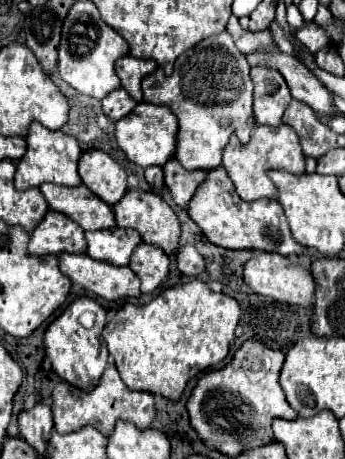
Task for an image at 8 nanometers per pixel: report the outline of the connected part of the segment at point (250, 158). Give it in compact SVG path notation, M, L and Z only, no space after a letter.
M258 125L252 131L252 137L248 143L240 143L238 137L230 137L226 149L224 149L224 157L222 157L222 167L226 167L230 179L234 181L236 193L240 195L240 199L244 201L258 201L258 199L276 199L276 187L268 177L268 171L272 169L284 169L288 173L294 175L304 175L306 167L304 167L304 153L302 153L302 145L300 139L296 135L296 131L290 125L280 125L280 127L264 127Z

